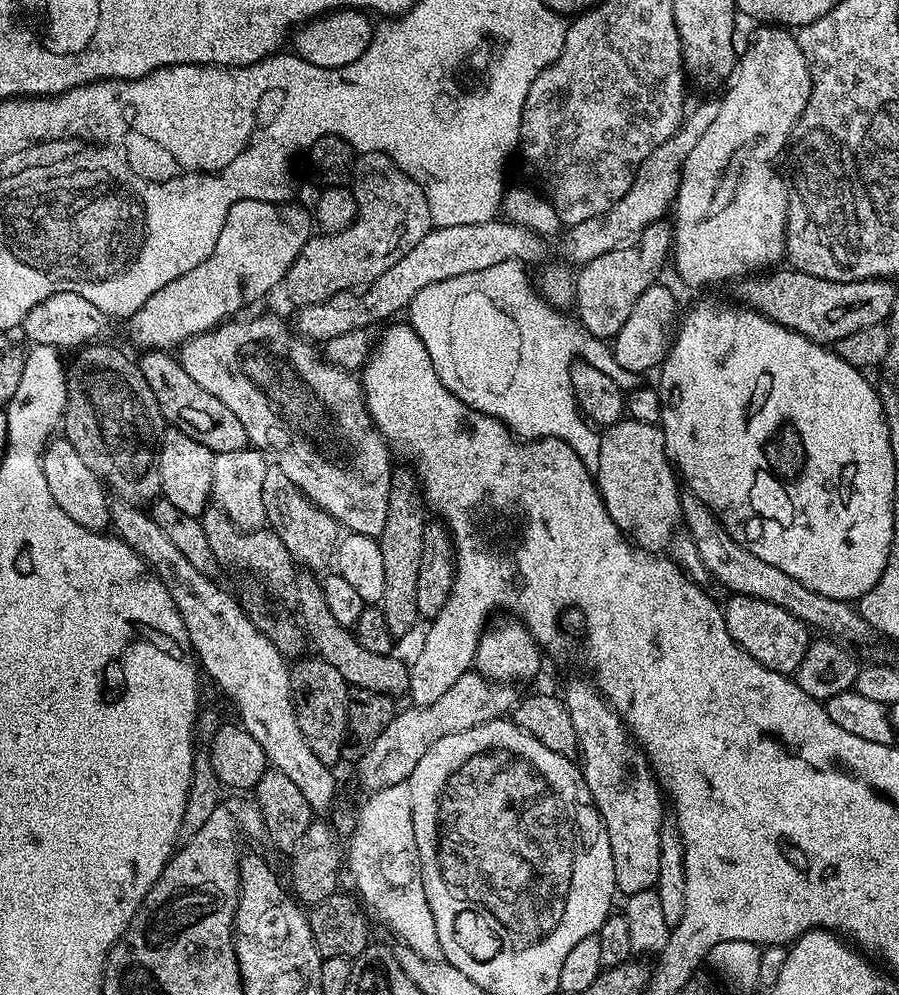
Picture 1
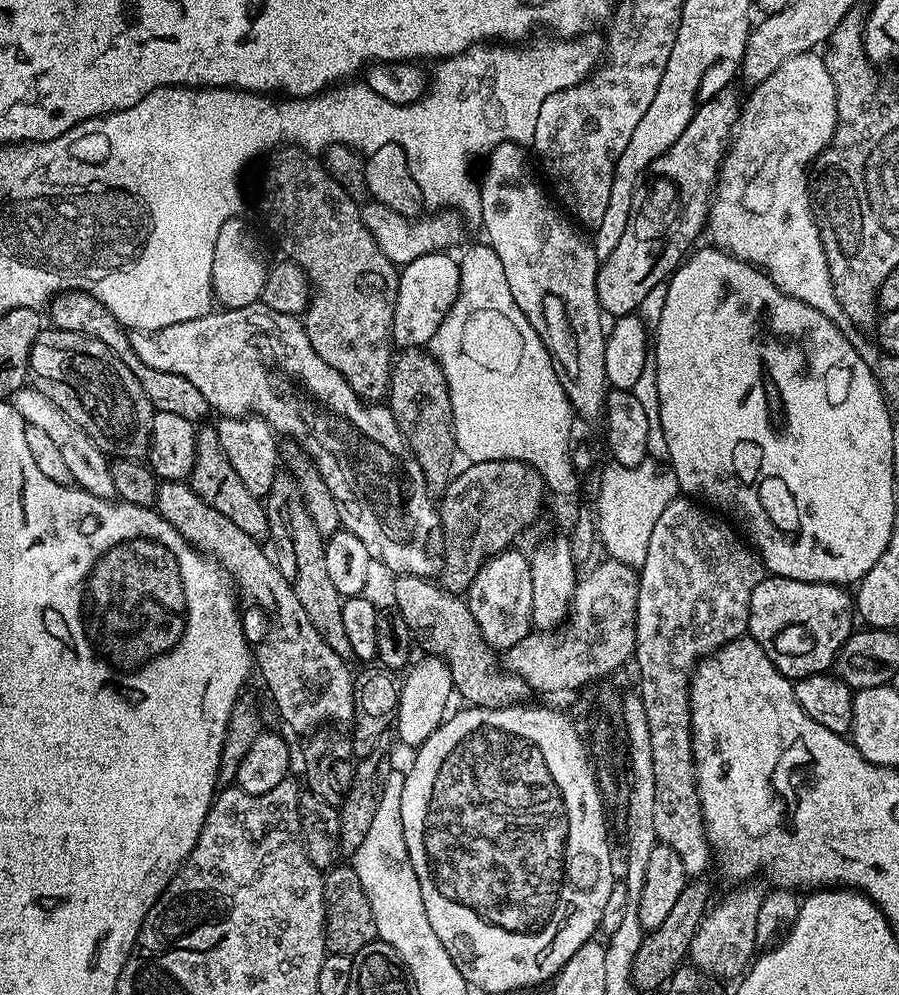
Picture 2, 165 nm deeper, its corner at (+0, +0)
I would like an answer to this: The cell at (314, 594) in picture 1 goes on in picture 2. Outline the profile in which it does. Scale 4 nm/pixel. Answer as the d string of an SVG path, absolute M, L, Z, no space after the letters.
M287 470L277 471L263 506L268 515L270 541L272 540L273 546L276 547L274 559L276 565L280 567L280 573L288 579L294 594L298 594L298 602L302 602L302 610L306 610L310 622L314 622L314 630L322 634L330 650L334 650L334 654L339 656L351 657L350 642L346 638L346 630L342 630L342 606L344 605L342 593L336 589L336 580L330 578L330 570L326 570L326 550L324 549L326 537L318 530L318 526L314 526L314 518L310 518L310 510L306 510L302 490L298 490L298 482Z

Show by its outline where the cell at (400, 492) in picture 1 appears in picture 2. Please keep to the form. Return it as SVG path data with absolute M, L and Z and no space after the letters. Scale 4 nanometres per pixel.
M406 348L393 359L386 406L398 422L398 430L406 447L418 462L429 492L443 493L454 475L452 456L457 455L456 436L452 432L452 411L446 378L431 351Z

